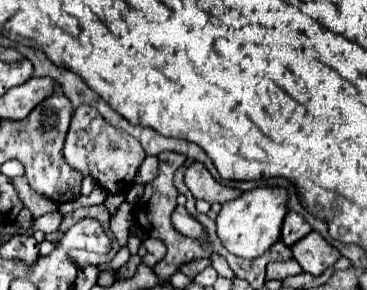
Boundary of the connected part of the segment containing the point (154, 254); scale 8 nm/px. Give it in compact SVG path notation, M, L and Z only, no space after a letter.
M151 237L146 238L143 241L143 245L147 253L142 257L142 262L153 269L153 264L164 258L167 251L166 246L160 240Z

